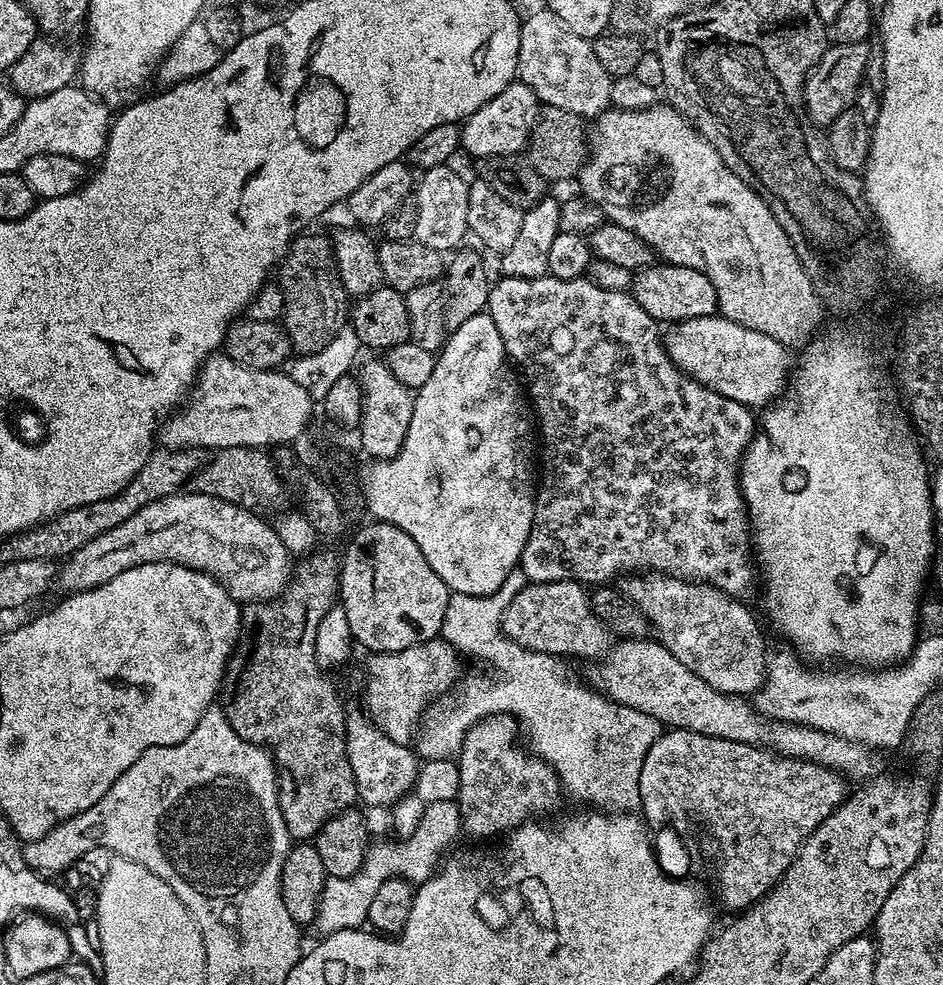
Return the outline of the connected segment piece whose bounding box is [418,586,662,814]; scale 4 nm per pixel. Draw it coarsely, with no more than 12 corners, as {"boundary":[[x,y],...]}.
{"boundary":[[514,592],[449,595],[443,639],[504,673],[438,700],[424,760],[516,717],[565,793],[635,813],[660,721],[505,636]]}

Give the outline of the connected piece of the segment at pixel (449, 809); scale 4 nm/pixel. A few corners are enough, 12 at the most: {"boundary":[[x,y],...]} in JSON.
{"boundary":[[456,800],[400,840],[369,843],[354,875],[325,879],[314,928],[359,929],[382,882],[416,886],[461,835]]}

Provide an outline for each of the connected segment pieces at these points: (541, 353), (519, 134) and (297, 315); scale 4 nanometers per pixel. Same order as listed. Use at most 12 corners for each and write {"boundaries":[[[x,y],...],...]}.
{"boundaries":[[[592,279],[487,314],[544,449],[519,571],[746,598],[753,413]],[[514,82],[463,121],[460,147],[491,158],[529,147],[541,105]],[[301,234],[278,268],[297,353],[320,352],[346,320],[336,251]]]}

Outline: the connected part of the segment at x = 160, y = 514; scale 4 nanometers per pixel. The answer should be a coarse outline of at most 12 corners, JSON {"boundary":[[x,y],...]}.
{"boundary":[[182,492],[142,506],[58,568],[85,592],[143,564],[274,600],[294,556],[263,515]]}

